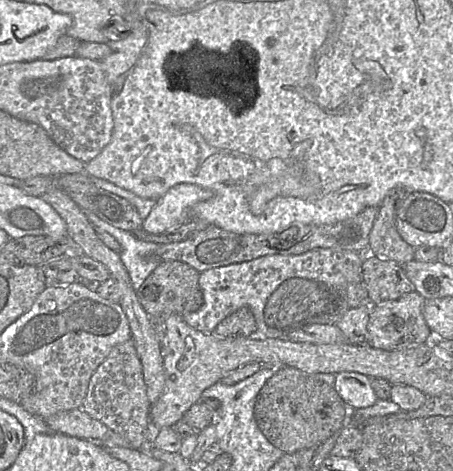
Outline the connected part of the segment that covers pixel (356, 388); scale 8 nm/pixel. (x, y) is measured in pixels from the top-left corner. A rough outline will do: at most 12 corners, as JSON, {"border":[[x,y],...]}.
{"border":[[336,373],[333,386],[349,409],[378,400],[371,378]]}

